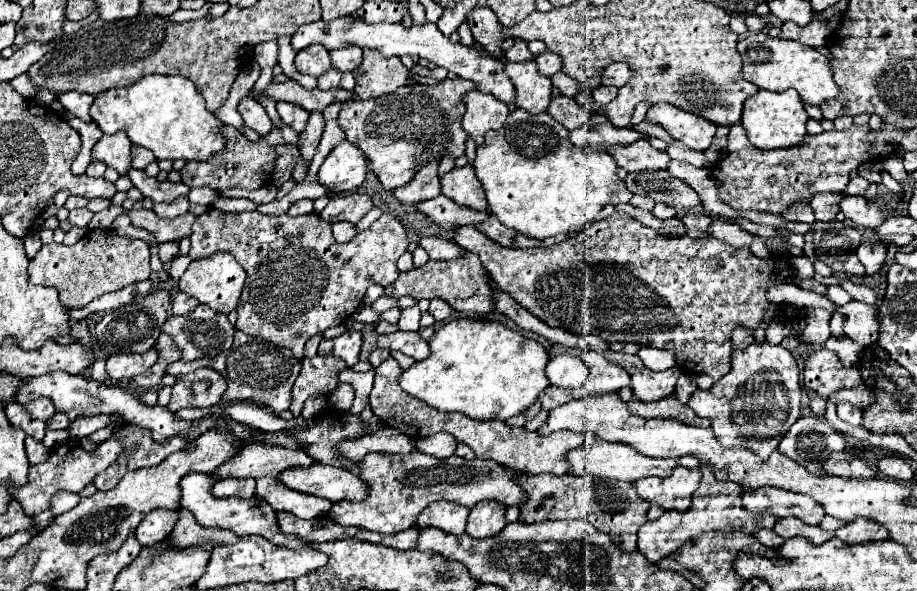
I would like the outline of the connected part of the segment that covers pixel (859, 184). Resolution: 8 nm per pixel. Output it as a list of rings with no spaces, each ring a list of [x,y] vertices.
[[[855,176],[855,178],[851,178],[851,182],[847,184],[847,188],[845,188],[845,194],[847,196],[853,196],[853,194],[863,194],[865,190],[867,190],[867,186],[869,186],[869,182],[865,180],[865,178],[861,178],[861,176]]]

